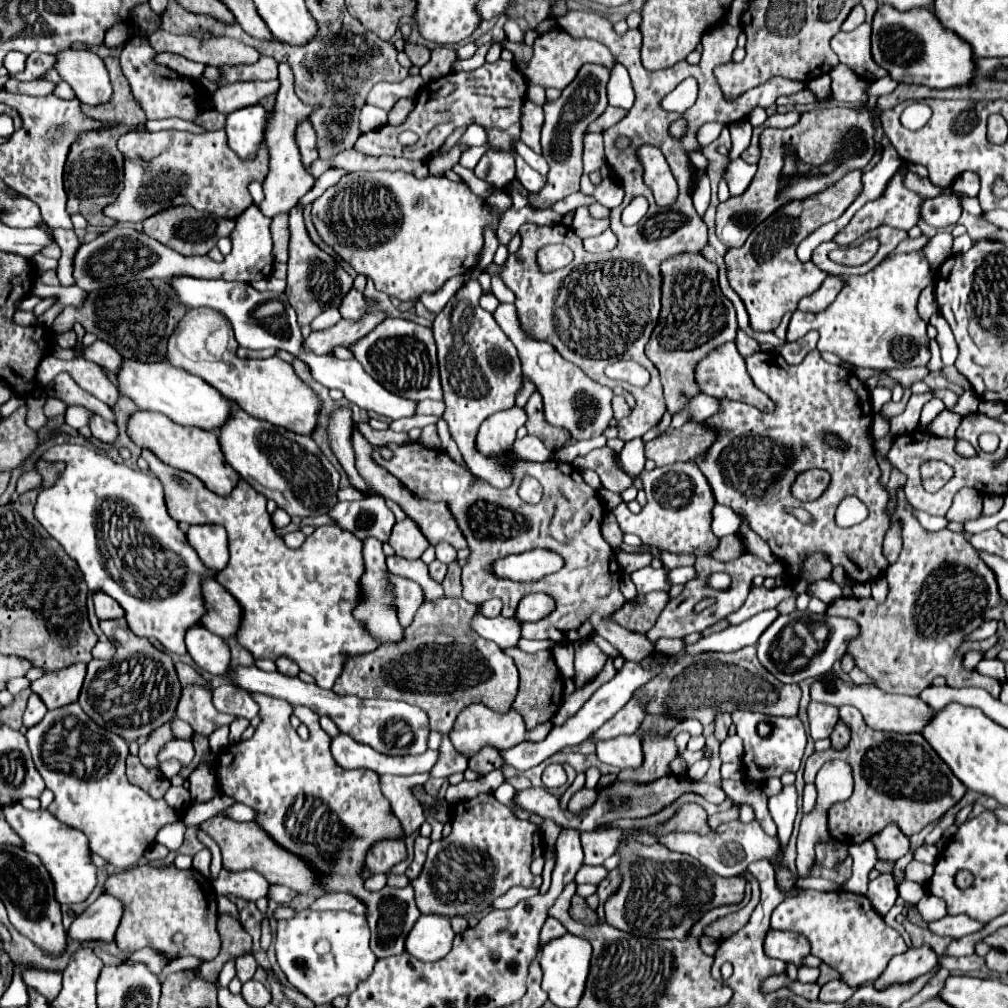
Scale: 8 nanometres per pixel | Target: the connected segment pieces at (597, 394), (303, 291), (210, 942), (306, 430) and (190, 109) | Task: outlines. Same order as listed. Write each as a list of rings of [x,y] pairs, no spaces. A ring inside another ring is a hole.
[[[501,304],[493,312],[493,316],[495,316],[497,324],[501,326],[501,330],[515,344],[515,348],[519,352],[519,358],[521,358],[521,364],[523,364],[523,374],[541,392],[547,422],[553,424],[553,426],[567,428],[575,440],[585,440],[585,438],[593,438],[593,436],[603,434],[609,420],[613,418],[613,410],[611,410],[613,392],[607,386],[601,386],[601,384],[593,382],[575,364],[567,362],[561,354],[557,354],[557,350],[549,342],[535,340],[529,334],[525,334],[525,330],[521,328],[521,322],[519,322],[515,304]]]
[[[295,204],[289,212],[289,262],[287,262],[287,288],[285,294],[291,306],[297,312],[297,320],[301,326],[311,324],[315,316],[325,312],[327,308],[339,308],[345,294],[353,288],[353,278],[337,266],[335,258],[323,252],[311,238],[303,222],[303,206]]]
[[[151,864],[133,866],[109,876],[105,894],[123,902],[123,918],[115,934],[115,944],[123,954],[141,948],[155,948],[171,960],[183,956],[213,960],[219,954],[221,936],[217,932],[219,912],[215,890],[197,870],[179,870],[175,866],[155,868]]]
[[[199,308],[189,310],[177,324],[175,332],[169,338],[167,360],[169,364],[209,382],[225,398],[237,402],[237,406],[247,414],[259,420],[267,420],[275,426],[283,426],[295,434],[311,436],[323,404],[321,398],[311,390],[311,386],[305,384],[293,372],[293,366],[283,362],[279,356],[265,360],[241,360],[235,356],[235,350],[235,336],[227,318],[223,318],[223,314],[215,310]]]
[[[133,36],[125,42],[119,60],[121,60],[123,74],[127,76],[129,86],[133,90],[133,96],[143,106],[147,118],[171,118],[171,116],[175,116],[175,118],[195,122],[205,112],[203,102],[209,100],[207,92],[203,90],[203,86],[197,80],[181,76],[179,72],[171,70],[169,66],[157,64],[155,56],[157,56],[157,52],[151,48],[151,44],[145,36]]]

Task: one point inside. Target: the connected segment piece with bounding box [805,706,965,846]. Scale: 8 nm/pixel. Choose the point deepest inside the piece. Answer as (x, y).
(898, 777)

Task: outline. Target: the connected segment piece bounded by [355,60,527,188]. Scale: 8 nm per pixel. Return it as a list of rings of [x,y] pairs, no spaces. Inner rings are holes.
[[[505,60],[483,64],[481,68],[473,72],[451,72],[421,88],[415,108],[403,124],[399,126],[387,124],[387,126],[381,126],[379,130],[361,134],[359,140],[355,142],[355,150],[365,156],[389,154],[389,156],[399,156],[399,158],[409,158],[409,160],[427,160],[439,148],[443,148],[445,140],[457,128],[479,124],[487,130],[487,144],[491,146],[491,150],[487,150],[481,156],[473,172],[477,178],[503,188],[507,182],[515,178],[513,144],[519,140],[519,114],[521,114],[521,104],[525,98],[525,88],[527,86],[523,82],[523,74],[517,70],[513,62],[505,62]],[[405,130],[413,130],[415,134],[419,134],[419,142],[413,146],[401,146],[397,142],[397,136]]]

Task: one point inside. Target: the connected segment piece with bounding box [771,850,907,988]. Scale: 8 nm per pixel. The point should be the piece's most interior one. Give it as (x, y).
(843, 930)

